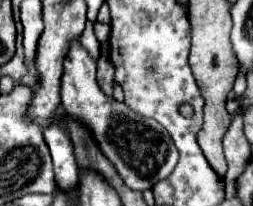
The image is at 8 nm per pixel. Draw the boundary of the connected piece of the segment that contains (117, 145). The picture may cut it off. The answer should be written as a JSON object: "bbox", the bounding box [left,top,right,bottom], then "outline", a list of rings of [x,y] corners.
{"bbox":[60,38,178,190],"outline":[[[78,38],[70,44],[70,52],[64,60],[60,96],[66,114],[72,116],[72,120],[80,120],[80,124],[92,132],[92,138],[100,146],[102,154],[114,164],[128,188],[148,190],[174,170],[178,162],[178,150],[170,134],[156,120],[140,116],[138,112],[132,112],[128,104],[104,94],[96,82],[96,62],[78,44]]]}

